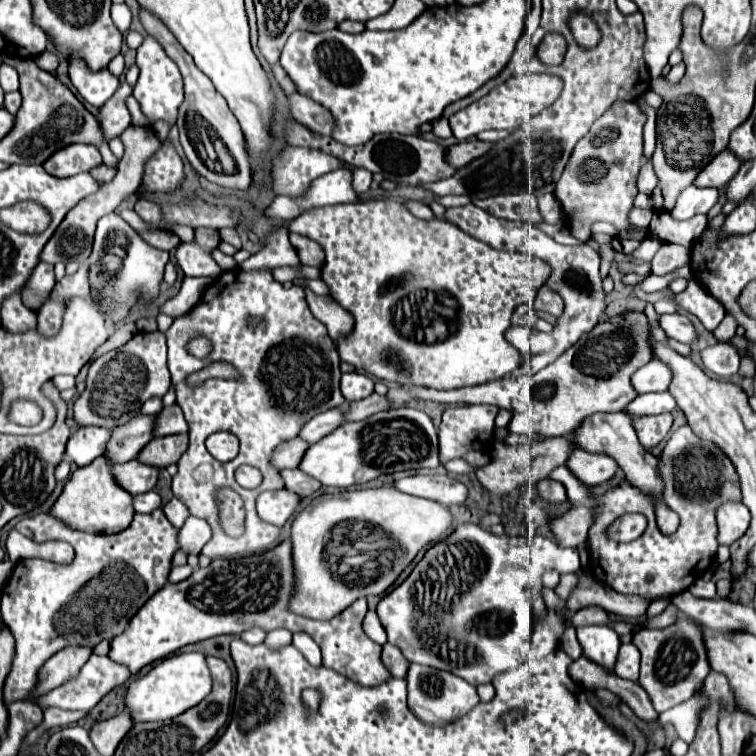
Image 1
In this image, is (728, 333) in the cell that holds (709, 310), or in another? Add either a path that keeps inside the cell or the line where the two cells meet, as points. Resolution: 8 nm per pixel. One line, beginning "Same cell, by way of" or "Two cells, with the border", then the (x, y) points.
Two cells, with the border (713, 332), (714, 329), (716, 329), (716, 327), (718, 327), (718, 325), (720, 325), (720, 323), (724, 320), (724, 317), (727, 314)

